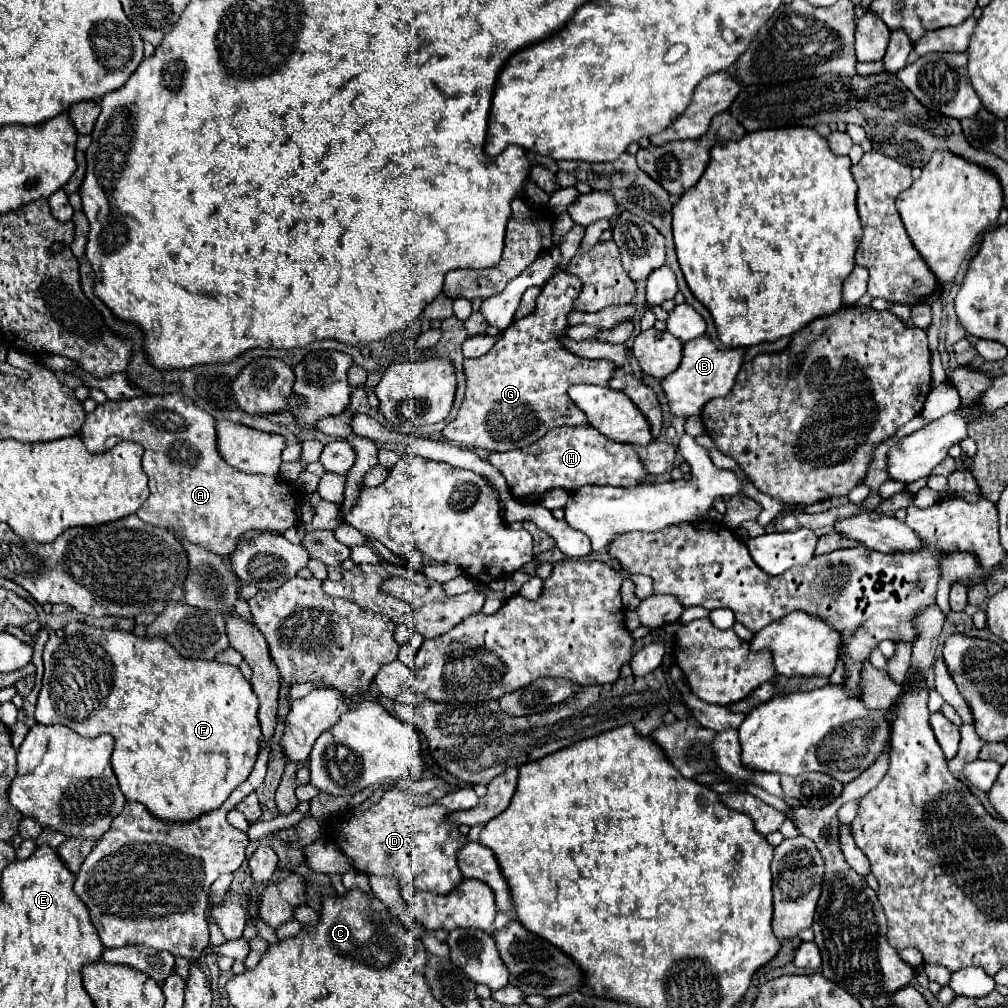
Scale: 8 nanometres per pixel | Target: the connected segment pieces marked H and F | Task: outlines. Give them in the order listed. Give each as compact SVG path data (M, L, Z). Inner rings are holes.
M591 425L557 427L529 447L507 453L491 453L489 463L493 463L493 467L507 479L513 497L519 497L521 501L533 497L539 499L545 489L553 487L563 487L575 493L583 485L631 487L647 477L647 471L631 445L615 443L595 431Z
M69 621L65 625L65 637L57 637L57 635L49 637L45 651L43 651L43 663L45 663L43 689L39 693L37 709L35 709L37 723L43 723L43 725L63 723L83 737L99 737L103 733L113 735L115 751L111 757L111 765L113 765L113 771L119 779L119 787L121 787L125 799L143 803L155 817L163 819L163 821L189 821L189 819L195 819L207 811L219 809L227 801L231 791L237 789L249 777L253 763L257 759L259 737L261 737L261 729L259 729L259 721L257 721L259 699L255 699L255 691L253 691L251 683L243 677L243 673L237 665L221 665L219 661L187 659L187 657L181 657L161 637L137 637L135 633L129 633L129 631L97 629L97 627L89 627L83 621Z

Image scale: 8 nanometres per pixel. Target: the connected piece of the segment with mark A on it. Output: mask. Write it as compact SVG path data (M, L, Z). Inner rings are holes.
M181 393L143 395L143 397L127 399L127 401L107 399L105 403L97 405L93 413L87 415L79 437L83 439L85 447L93 453L103 453L111 449L113 445L117 445L119 441L141 443L145 447L143 471L149 477L151 495L139 507L137 517L155 527L173 531L191 543L201 543L201 547L207 547L207 551L215 551L217 555L233 553L237 539L251 529L285 533L287 529L295 527L299 521L297 511L295 511L295 501L303 499L303 491L299 491L295 483L283 481L281 477L247 475L231 467L229 463L223 463L219 457L219 449L217 449L215 419L207 411L195 407L195 403L191 403L191 399L183 397Z

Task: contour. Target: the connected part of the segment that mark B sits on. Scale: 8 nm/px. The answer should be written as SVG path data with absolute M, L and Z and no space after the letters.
M701 335L699 339L685 343L681 365L677 367L677 371L673 371L663 379L663 391L669 399L671 413L681 417L699 415L709 399L727 395L735 385L735 377L743 365L743 357L745 357L745 347L717 349L717 345L707 335Z

